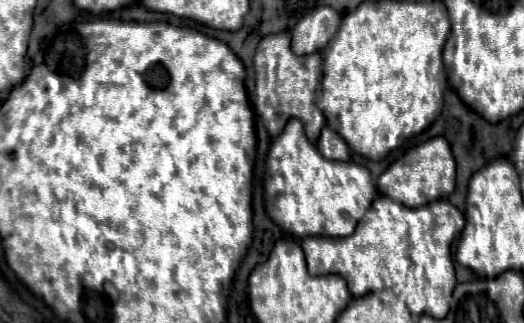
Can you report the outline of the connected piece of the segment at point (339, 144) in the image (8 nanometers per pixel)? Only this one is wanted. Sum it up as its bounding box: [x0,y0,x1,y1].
[317,126,349,160]

